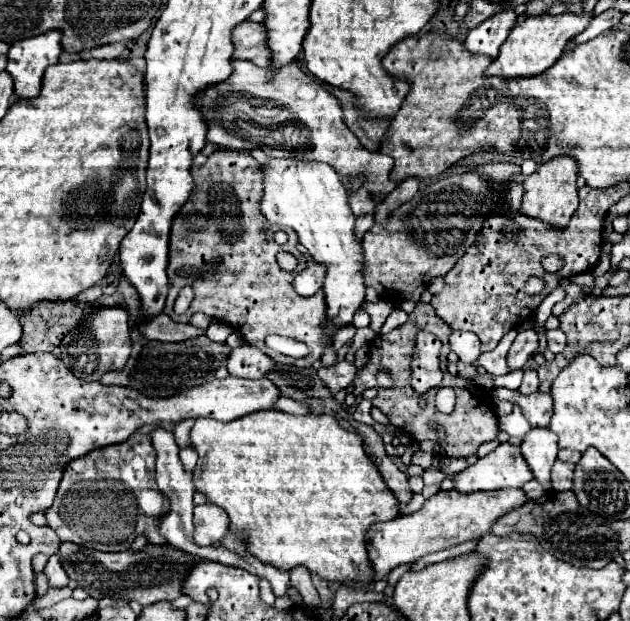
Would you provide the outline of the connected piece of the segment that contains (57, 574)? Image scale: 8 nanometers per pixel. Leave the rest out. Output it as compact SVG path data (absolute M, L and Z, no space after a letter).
M51 553L51 555L49 555L49 561L47 561L43 573L47 575L51 587L65 587L65 585L69 583L69 577L67 577L67 573L63 571L59 553Z

